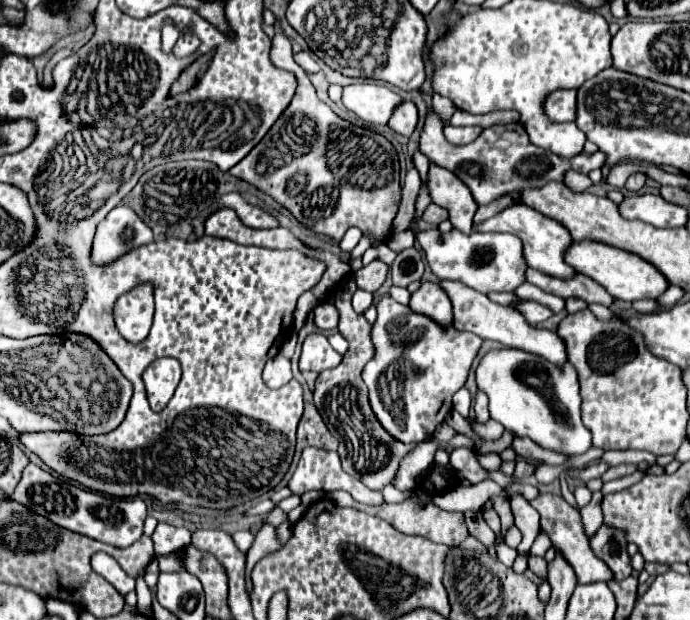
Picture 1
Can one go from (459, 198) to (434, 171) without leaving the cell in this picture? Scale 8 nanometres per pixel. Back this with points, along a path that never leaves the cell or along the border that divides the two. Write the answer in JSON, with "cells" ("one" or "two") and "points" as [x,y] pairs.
{"cells":"one","points":[[444,188]]}

